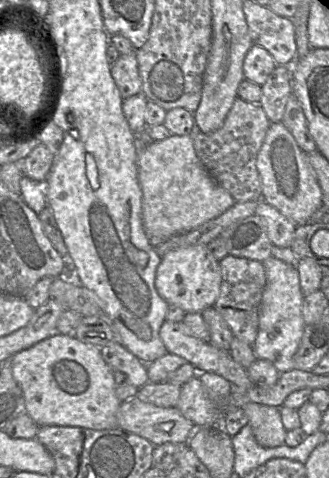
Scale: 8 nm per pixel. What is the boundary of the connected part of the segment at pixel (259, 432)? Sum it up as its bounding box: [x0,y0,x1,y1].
[242,402,287,448]

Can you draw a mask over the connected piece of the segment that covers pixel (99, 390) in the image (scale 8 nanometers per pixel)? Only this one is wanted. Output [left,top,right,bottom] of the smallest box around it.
[11,333,122,430]

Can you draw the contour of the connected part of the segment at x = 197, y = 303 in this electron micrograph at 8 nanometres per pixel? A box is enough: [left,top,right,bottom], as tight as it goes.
[155,244,221,313]

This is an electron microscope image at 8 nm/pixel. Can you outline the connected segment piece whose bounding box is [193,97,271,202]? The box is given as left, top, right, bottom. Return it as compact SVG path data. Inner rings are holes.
M237 97L220 129L193 136L197 157L212 178L228 191L236 202L262 199L261 180L256 160L270 124L260 104L250 103Z

